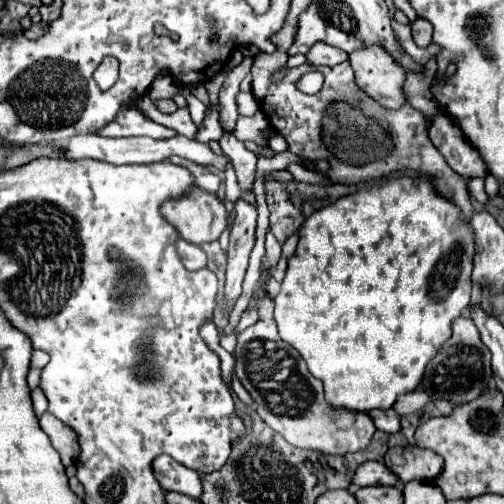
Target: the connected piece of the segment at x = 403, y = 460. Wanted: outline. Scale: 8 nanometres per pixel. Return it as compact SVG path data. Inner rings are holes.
M418 446L390 448L384 456L384 462L402 482L432 482L438 476L438 472L442 472L444 464L444 460L436 452Z

